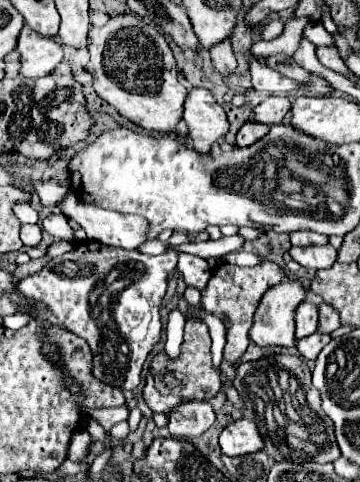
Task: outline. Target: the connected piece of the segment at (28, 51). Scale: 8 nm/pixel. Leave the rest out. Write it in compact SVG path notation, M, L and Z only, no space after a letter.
M29 25L21 29L17 51L21 53L21 75L31 79L49 75L63 61L63 47L35 33Z

